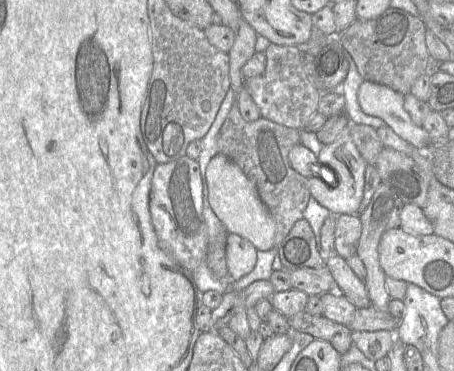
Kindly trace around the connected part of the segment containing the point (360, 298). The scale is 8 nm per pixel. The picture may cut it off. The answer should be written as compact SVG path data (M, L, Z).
M338 254L328 257L326 266L337 283L337 292L344 295L356 308L371 305L365 282L356 276L343 257Z

